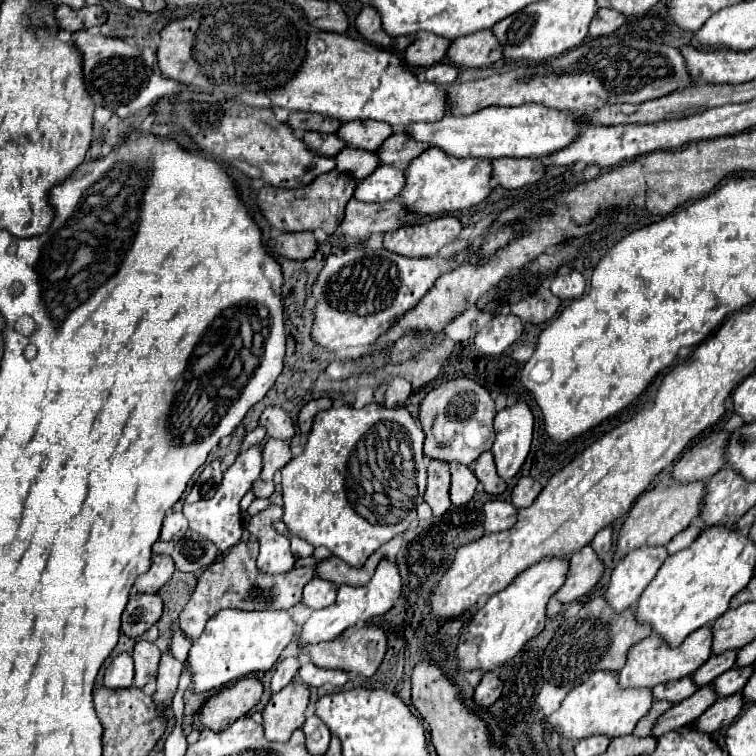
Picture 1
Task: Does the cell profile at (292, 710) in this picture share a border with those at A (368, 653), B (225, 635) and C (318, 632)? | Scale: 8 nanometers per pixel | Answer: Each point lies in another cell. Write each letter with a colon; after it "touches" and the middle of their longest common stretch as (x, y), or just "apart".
A: apart
B: apart
C: apart

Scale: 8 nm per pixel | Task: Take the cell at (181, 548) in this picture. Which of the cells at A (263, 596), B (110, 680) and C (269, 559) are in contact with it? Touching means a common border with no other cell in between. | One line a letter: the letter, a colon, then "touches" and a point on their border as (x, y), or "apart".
A: touches (210, 564)
B: apart
C: apart

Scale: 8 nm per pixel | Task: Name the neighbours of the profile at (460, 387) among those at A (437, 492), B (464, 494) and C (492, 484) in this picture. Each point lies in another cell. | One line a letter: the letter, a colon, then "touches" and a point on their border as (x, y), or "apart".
A: touches (441, 460)
B: touches (460, 463)
C: touches (479, 456)

